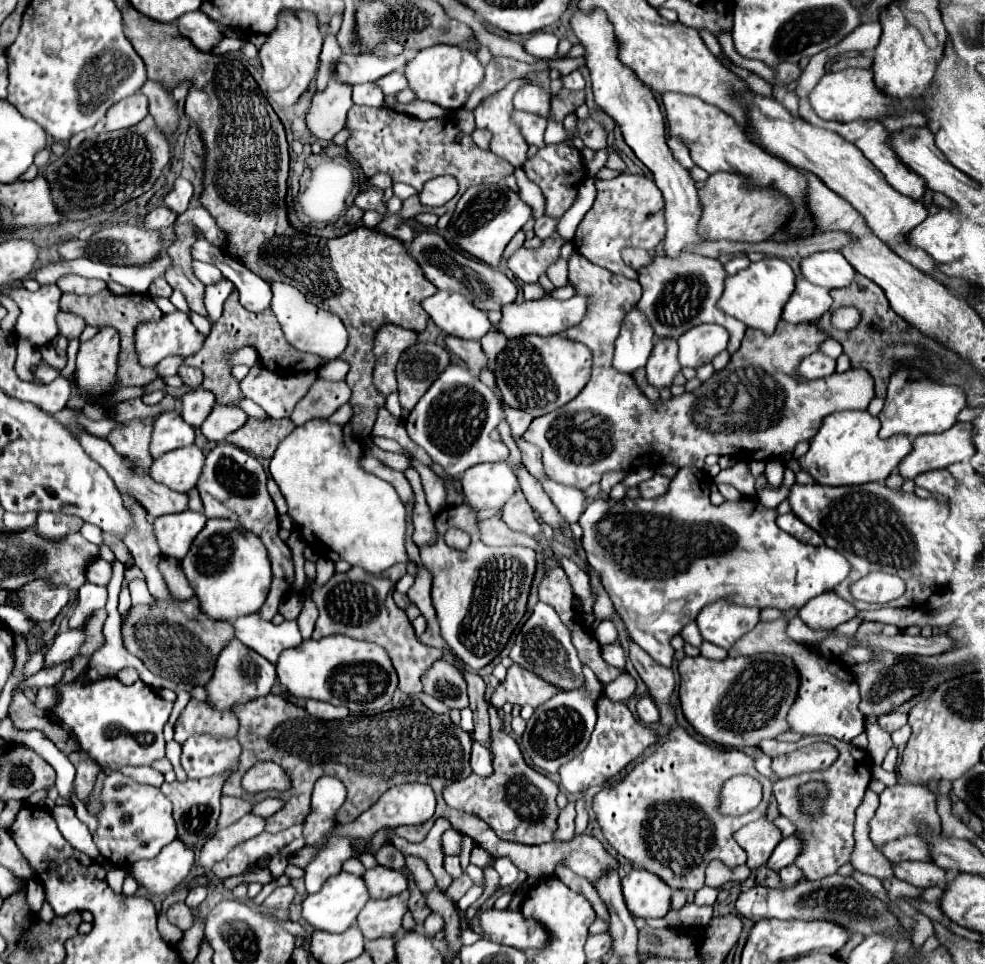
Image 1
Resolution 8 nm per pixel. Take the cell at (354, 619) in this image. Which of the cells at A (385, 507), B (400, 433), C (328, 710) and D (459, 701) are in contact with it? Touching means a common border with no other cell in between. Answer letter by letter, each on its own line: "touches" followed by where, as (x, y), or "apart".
A: touches (368, 571)
B: apart
C: apart
D: touches (426, 670)

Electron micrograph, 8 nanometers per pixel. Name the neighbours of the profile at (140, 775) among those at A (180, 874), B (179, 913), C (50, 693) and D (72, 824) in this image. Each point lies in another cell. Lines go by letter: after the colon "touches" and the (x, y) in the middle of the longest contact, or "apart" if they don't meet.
A: apart
B: apart
C: touches (133, 765)
D: apart

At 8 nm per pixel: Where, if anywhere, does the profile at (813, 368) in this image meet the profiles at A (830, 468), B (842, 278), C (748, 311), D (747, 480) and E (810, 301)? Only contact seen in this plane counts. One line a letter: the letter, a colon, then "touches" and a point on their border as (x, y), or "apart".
A: apart
B: apart
C: apart
D: apart
E: apart

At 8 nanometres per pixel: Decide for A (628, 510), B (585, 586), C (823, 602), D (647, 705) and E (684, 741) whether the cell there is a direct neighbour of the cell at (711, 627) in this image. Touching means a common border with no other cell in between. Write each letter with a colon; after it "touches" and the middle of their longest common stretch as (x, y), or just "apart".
A: touches (727, 600)
B: apart
C: apart
D: apart
E: apart

